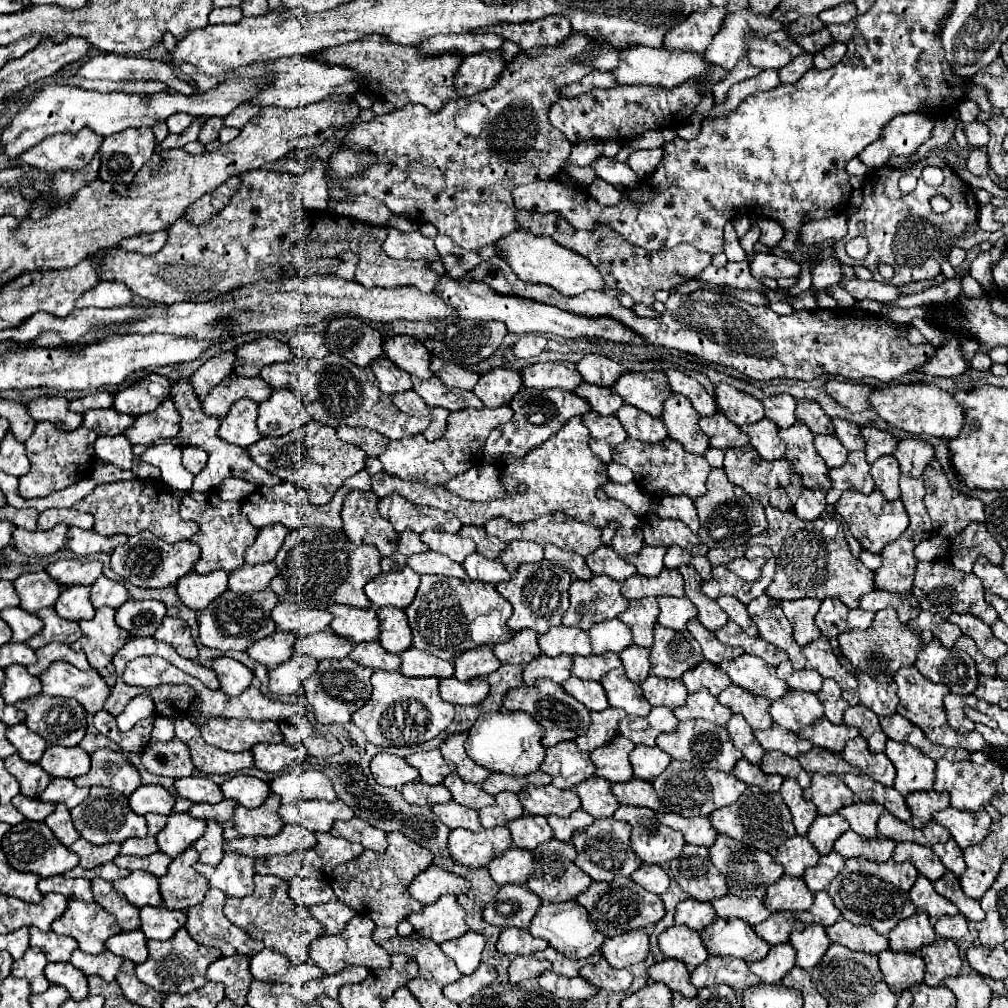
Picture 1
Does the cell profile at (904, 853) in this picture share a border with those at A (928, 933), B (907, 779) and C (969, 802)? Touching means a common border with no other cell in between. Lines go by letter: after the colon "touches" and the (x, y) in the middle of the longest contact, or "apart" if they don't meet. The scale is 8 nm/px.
A: apart
B: apart
C: apart

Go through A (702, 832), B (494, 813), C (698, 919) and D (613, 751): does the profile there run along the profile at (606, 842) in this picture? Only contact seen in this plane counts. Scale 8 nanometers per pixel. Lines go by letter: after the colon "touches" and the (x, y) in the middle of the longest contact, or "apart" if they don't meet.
A: apart
B: apart
C: apart
D: apart

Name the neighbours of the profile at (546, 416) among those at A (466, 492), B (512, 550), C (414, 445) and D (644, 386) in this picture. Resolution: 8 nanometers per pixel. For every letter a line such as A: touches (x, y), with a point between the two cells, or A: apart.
A: touches (493, 463)
B: apart
C: touches (497, 426)
D: apart

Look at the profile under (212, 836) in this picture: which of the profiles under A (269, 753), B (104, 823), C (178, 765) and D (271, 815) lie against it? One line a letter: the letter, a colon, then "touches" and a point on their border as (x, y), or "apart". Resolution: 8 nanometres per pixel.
A: apart
B: apart
C: apart
D: touches (222, 832)

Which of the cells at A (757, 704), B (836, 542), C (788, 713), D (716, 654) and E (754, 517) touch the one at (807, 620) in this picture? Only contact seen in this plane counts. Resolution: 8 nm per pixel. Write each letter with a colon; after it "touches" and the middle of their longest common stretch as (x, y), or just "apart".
A: apart
B: touches (801, 598)
C: apart
D: apart
E: apart

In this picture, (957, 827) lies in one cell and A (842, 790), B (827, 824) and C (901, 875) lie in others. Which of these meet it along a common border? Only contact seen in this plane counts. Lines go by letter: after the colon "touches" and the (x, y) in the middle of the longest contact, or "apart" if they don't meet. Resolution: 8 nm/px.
A: apart
B: apart
C: apart

